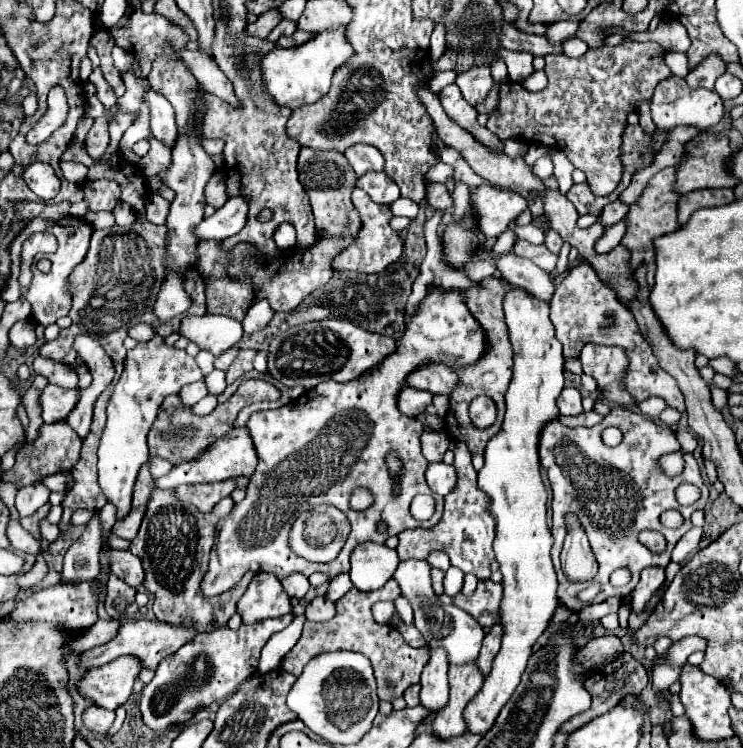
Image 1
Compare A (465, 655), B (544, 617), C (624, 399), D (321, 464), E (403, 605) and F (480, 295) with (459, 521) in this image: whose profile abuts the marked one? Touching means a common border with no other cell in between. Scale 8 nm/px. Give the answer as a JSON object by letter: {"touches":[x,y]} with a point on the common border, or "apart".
{"A":{"touches":[413,559]},"B":{"touches":[489,513]},"C":"apart","D":{"touches":[429,526]},"E":"apart","F":{"touches":[465,445]}}

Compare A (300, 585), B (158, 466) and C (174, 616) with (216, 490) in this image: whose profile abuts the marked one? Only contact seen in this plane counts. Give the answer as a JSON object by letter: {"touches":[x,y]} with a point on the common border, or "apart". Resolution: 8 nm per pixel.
{"A":"apart","B":"apart","C":{"touches":[196,506]}}

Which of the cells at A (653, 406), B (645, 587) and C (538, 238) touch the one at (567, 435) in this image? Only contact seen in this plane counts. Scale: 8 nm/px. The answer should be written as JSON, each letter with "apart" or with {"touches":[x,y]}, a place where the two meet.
{"A":{"touches":[644,414]},"B":{"touches":[642,570]},"C":"apart"}

